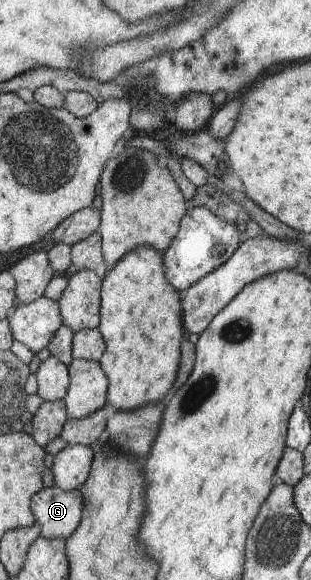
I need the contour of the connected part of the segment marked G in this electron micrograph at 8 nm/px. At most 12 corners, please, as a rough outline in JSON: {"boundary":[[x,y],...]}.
{"boundary":[[46,487],[31,511],[40,535],[64,539],[83,519],[81,490]]}

